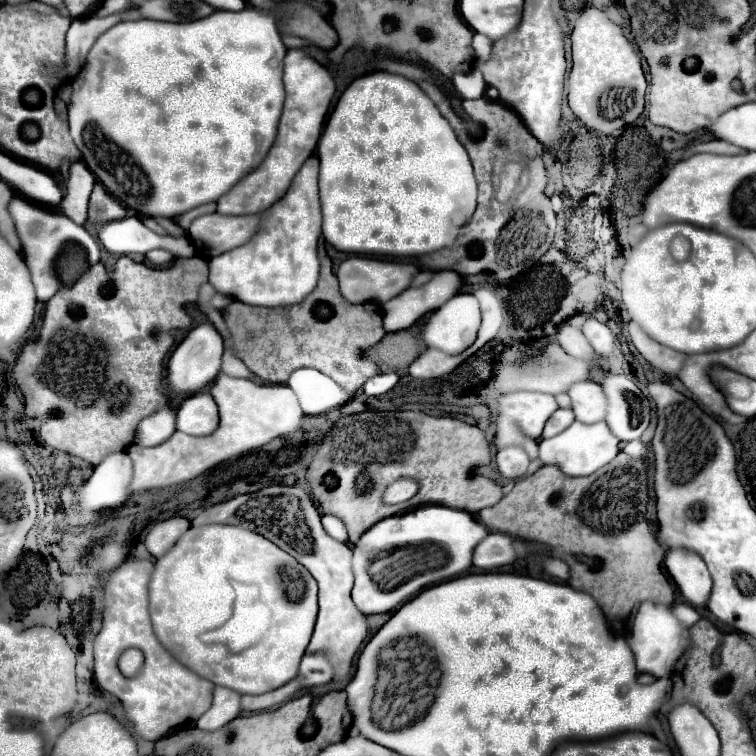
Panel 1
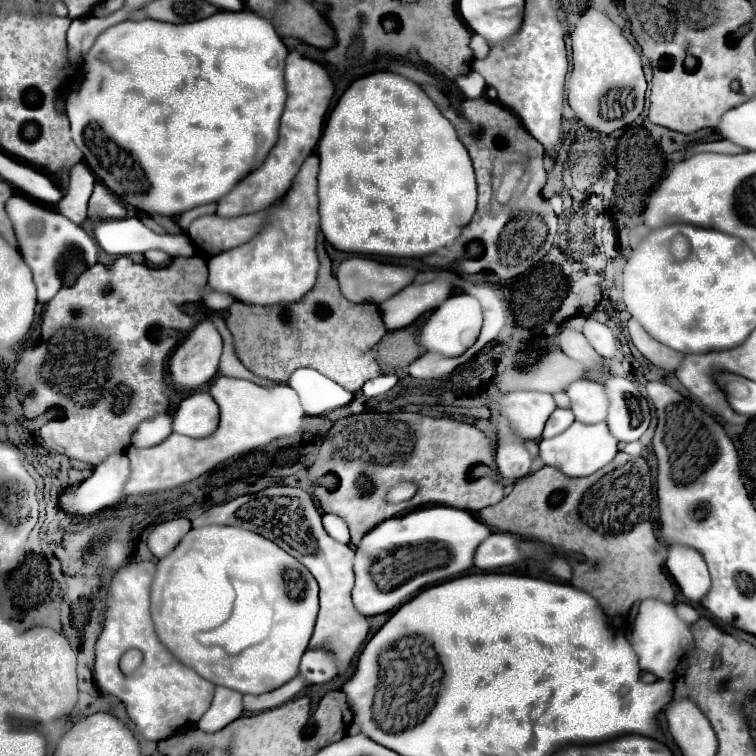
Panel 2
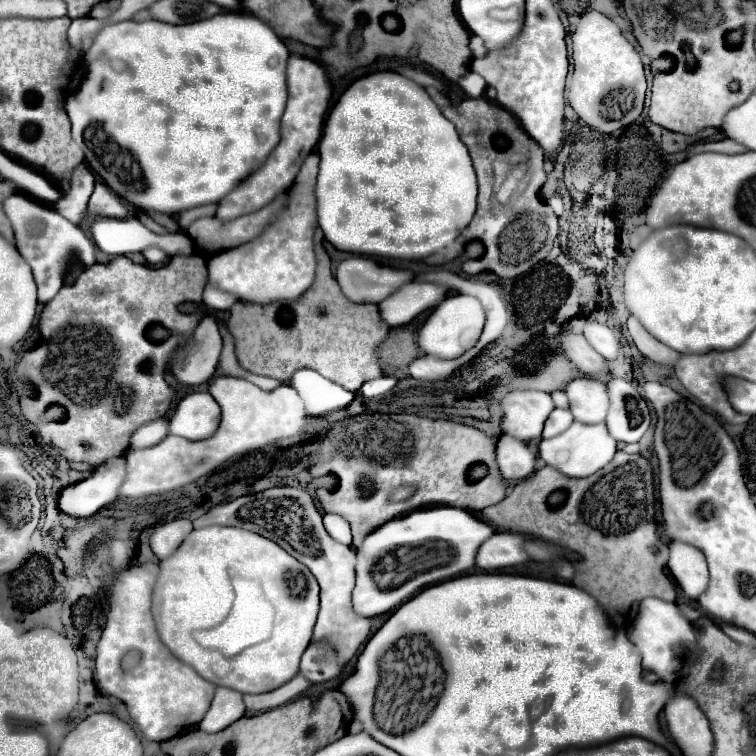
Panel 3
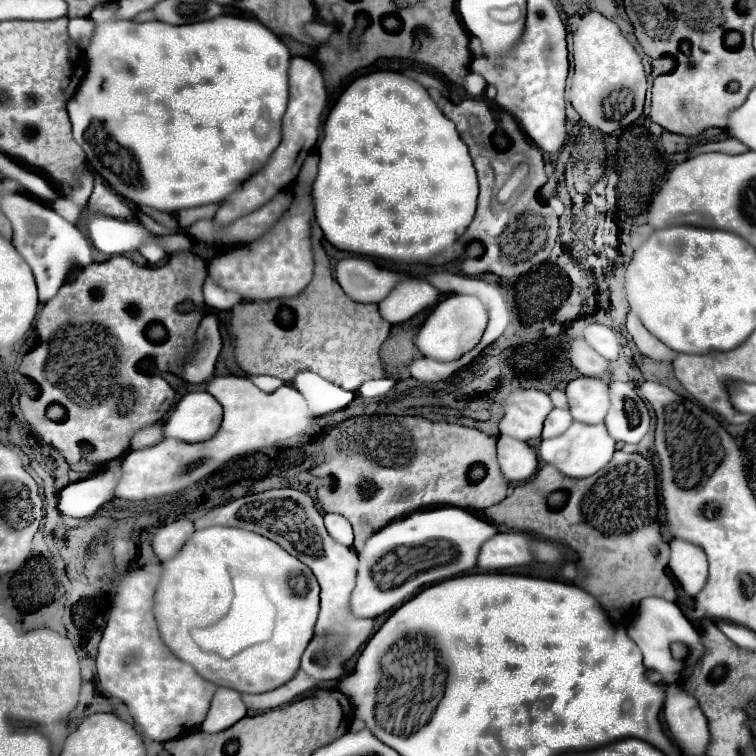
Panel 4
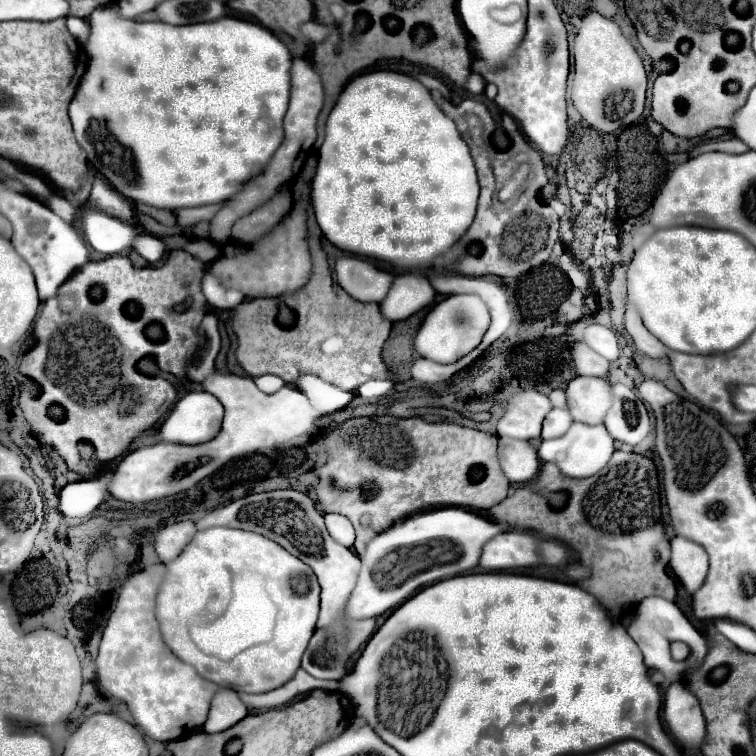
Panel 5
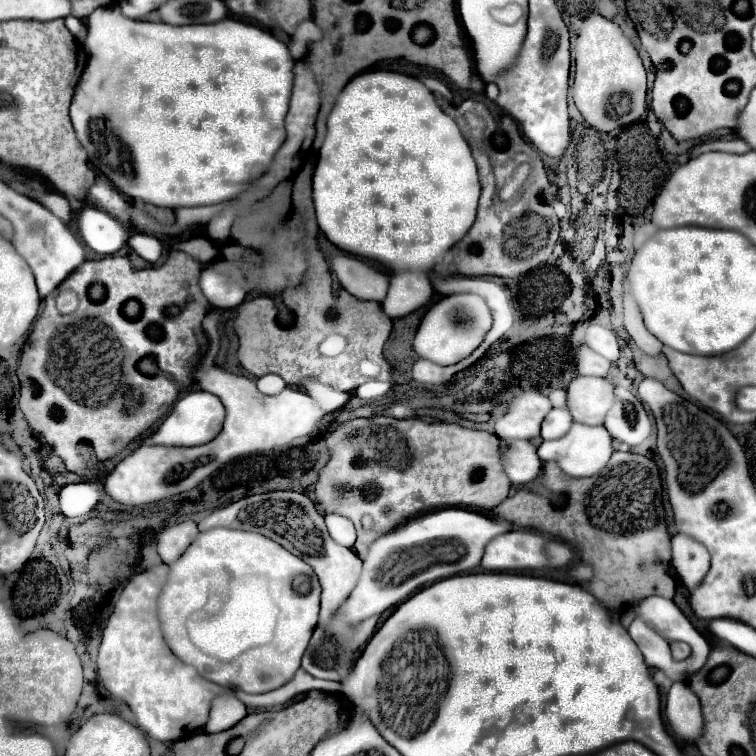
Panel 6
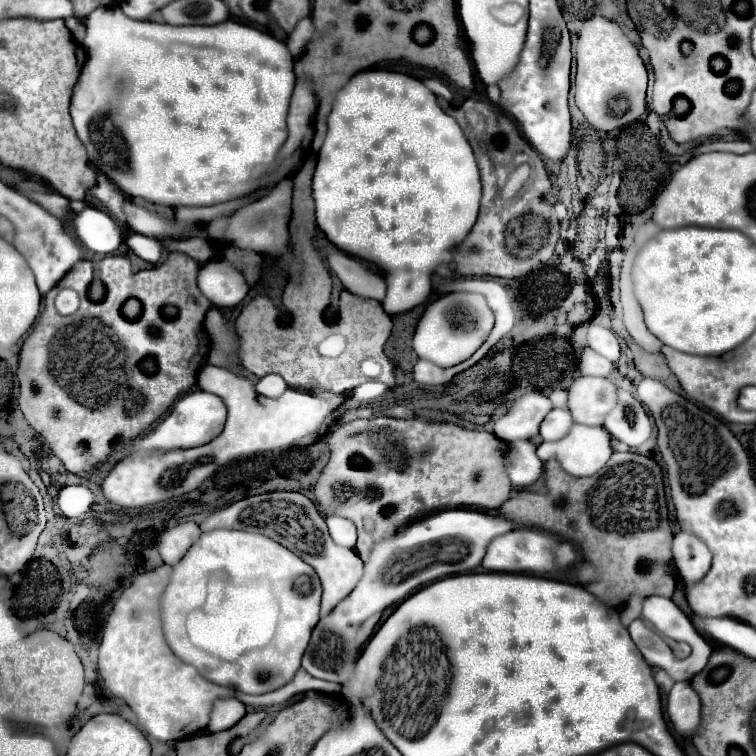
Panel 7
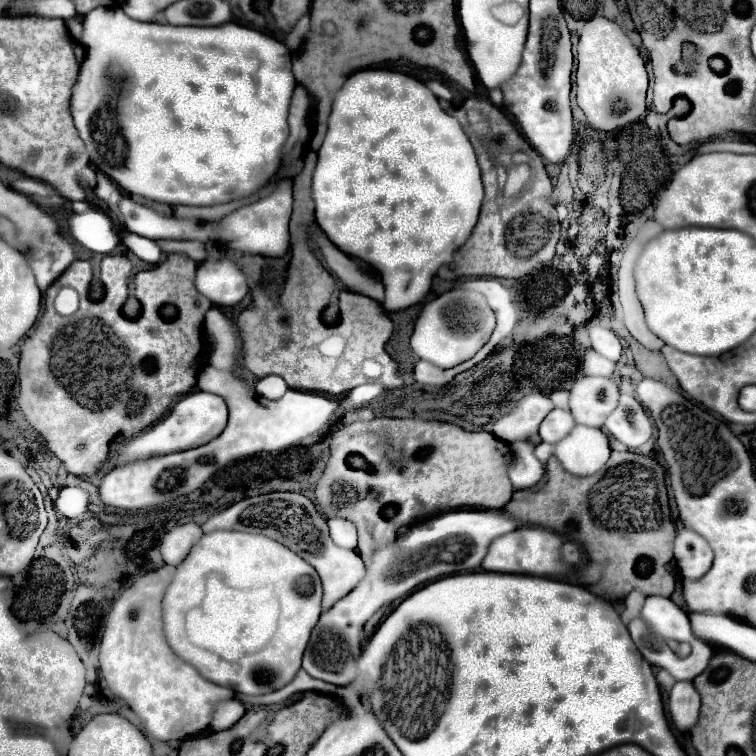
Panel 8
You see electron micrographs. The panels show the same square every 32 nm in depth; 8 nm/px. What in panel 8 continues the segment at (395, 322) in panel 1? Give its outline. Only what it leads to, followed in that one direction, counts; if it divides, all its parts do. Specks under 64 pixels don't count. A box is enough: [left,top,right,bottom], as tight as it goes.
[312,70,484,312]

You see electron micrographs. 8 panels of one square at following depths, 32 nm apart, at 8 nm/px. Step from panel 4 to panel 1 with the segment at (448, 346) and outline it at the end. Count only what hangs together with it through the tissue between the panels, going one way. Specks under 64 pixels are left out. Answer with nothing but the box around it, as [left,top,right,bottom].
[422,292,480,356]

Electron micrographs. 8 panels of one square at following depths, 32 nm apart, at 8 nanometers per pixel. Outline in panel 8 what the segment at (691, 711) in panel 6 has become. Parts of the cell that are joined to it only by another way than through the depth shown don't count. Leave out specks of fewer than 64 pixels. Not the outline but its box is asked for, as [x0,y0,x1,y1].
[668,680,700,732]

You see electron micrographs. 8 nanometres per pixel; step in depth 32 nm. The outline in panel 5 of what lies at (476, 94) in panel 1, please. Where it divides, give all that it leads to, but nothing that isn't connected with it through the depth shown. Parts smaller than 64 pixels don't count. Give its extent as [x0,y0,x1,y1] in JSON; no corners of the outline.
[468,74,486,94]

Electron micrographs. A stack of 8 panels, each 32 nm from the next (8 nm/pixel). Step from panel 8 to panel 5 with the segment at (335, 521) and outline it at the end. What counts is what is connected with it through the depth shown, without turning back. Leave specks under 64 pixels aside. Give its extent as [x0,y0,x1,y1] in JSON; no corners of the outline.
[324,514,356,548]

